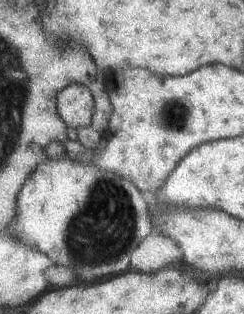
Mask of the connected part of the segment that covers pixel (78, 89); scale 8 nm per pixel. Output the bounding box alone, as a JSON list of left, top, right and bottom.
[57,83,96,130]

